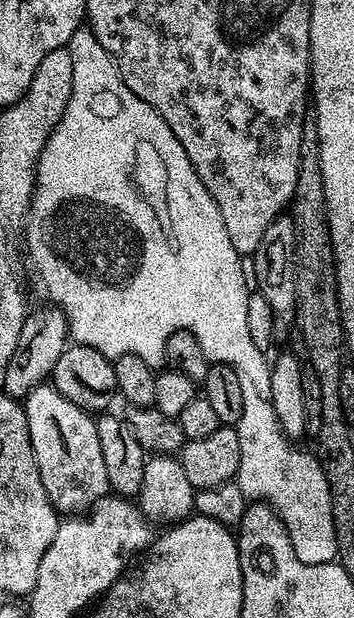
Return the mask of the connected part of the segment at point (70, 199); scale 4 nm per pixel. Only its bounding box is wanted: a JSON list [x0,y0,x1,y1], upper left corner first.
[24,30,337,564]

